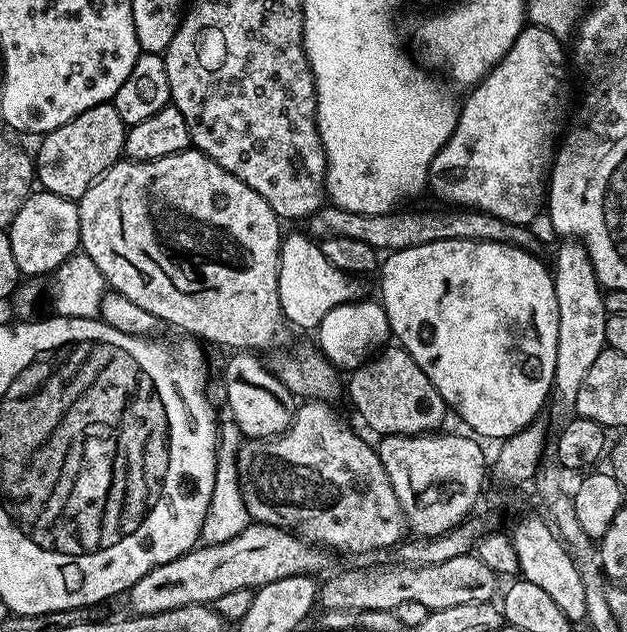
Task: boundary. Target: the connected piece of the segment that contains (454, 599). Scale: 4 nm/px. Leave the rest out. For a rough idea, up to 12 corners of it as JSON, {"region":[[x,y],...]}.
{"region":[[477,555],[350,569],[320,585],[323,610],[430,611],[493,602]]}

